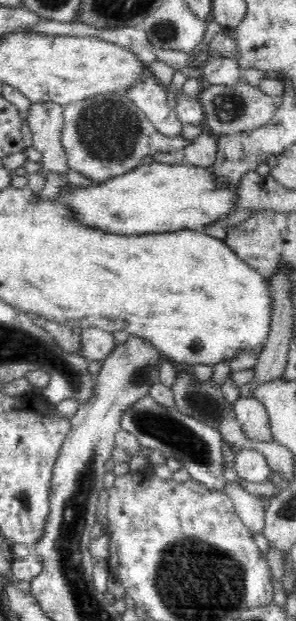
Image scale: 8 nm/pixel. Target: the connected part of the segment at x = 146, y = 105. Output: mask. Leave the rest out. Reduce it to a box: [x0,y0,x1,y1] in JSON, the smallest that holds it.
[126,65,183,137]

